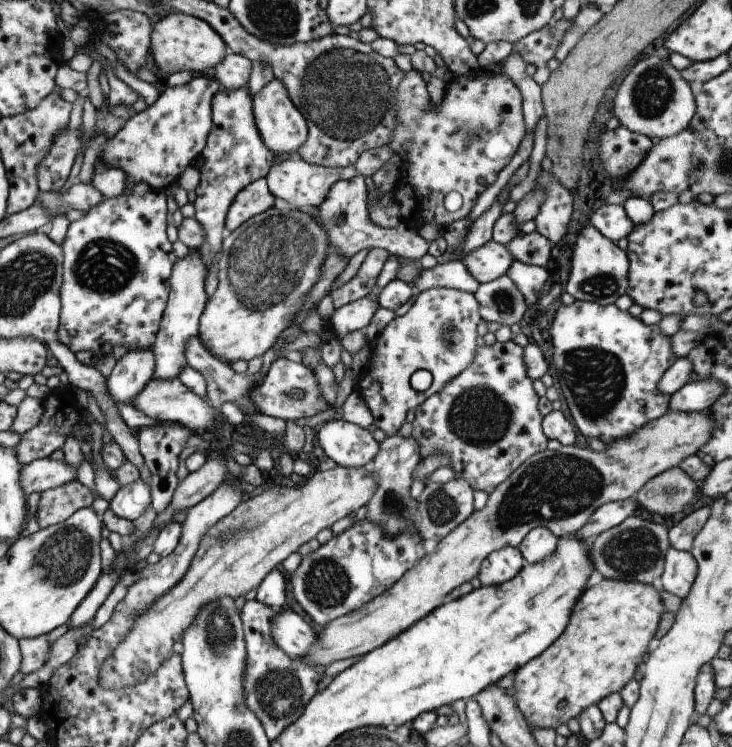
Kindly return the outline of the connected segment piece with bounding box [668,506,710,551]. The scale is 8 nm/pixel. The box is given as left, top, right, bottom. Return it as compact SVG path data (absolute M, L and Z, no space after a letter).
M703 506L687 514L668 530L668 541L678 551L690 551L695 535L701 530L710 513L710 507Z

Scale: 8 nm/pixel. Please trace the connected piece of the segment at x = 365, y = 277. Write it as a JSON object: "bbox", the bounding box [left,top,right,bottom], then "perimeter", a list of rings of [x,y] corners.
{"bbox":[329,247,387,310],"perimeter":[[[379,247],[370,249],[350,281],[329,292],[334,310],[368,294],[375,286],[375,279],[387,260],[387,253]]]}

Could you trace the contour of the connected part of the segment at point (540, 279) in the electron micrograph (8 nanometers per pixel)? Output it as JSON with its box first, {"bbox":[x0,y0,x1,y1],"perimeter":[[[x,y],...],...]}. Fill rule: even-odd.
{"bbox":[505,261,547,308],"perimeter":[[[513,261],[505,271],[505,275],[513,281],[517,290],[523,295],[527,308],[534,308],[538,299],[537,293],[547,278],[545,268]]]}

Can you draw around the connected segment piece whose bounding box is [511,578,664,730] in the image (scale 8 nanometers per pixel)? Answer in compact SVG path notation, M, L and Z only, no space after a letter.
M604 578L585 589L572 608L563 634L543 654L529 660L515 672L512 696L529 728L549 727L555 730L559 724L577 718L584 708L596 705L607 695L619 693L639 670L640 663L651 649L663 611L660 592L650 584Z

